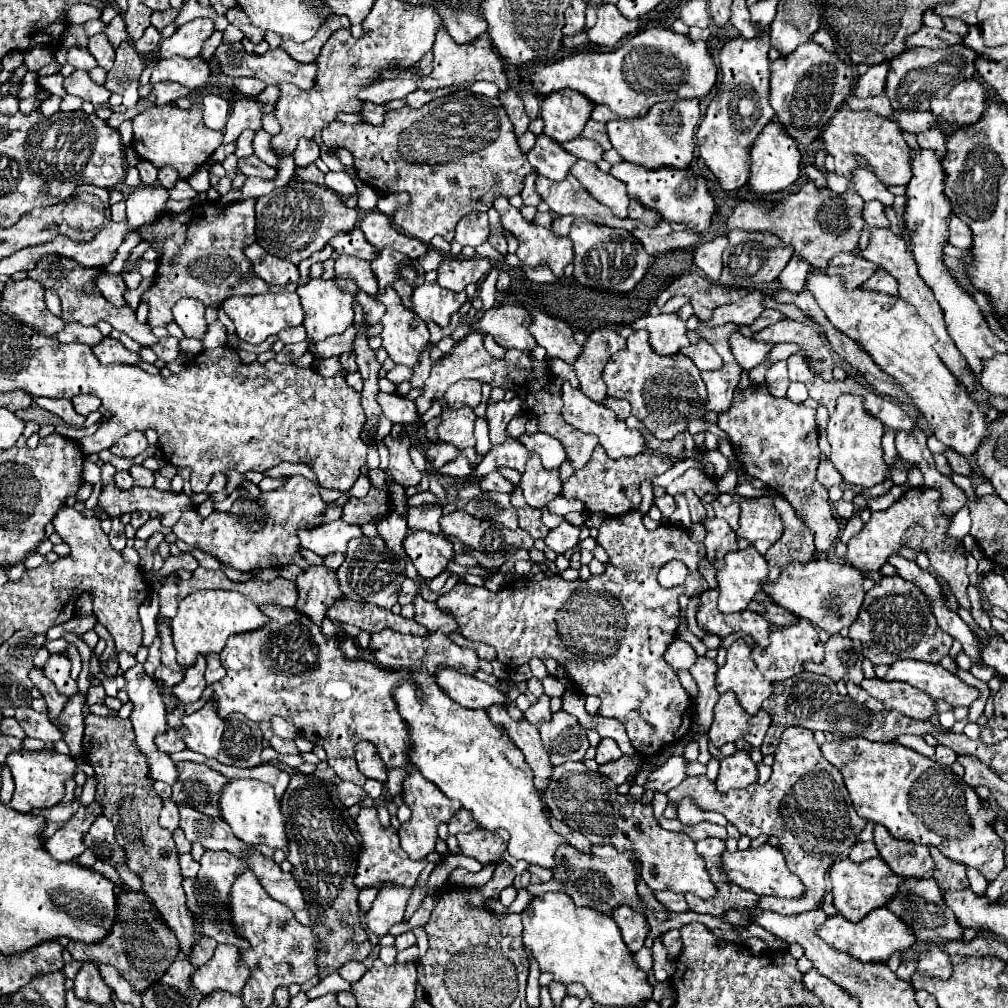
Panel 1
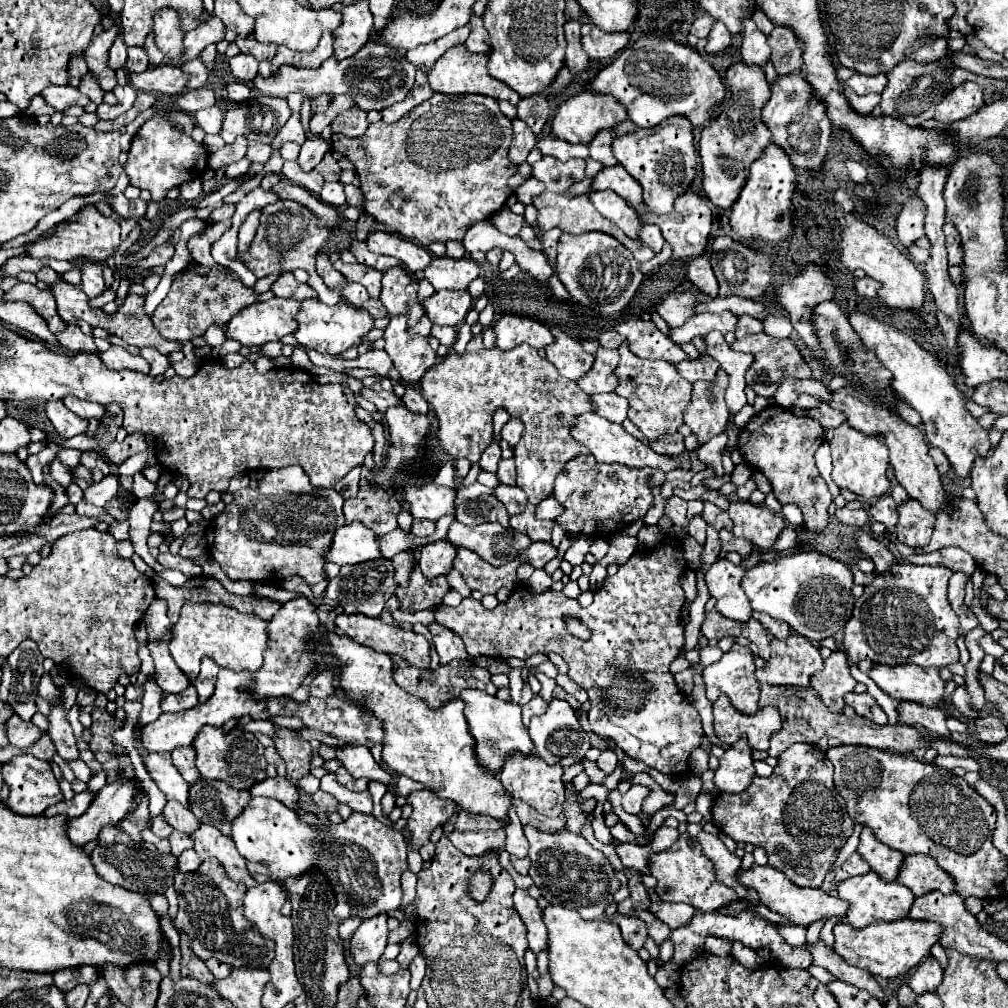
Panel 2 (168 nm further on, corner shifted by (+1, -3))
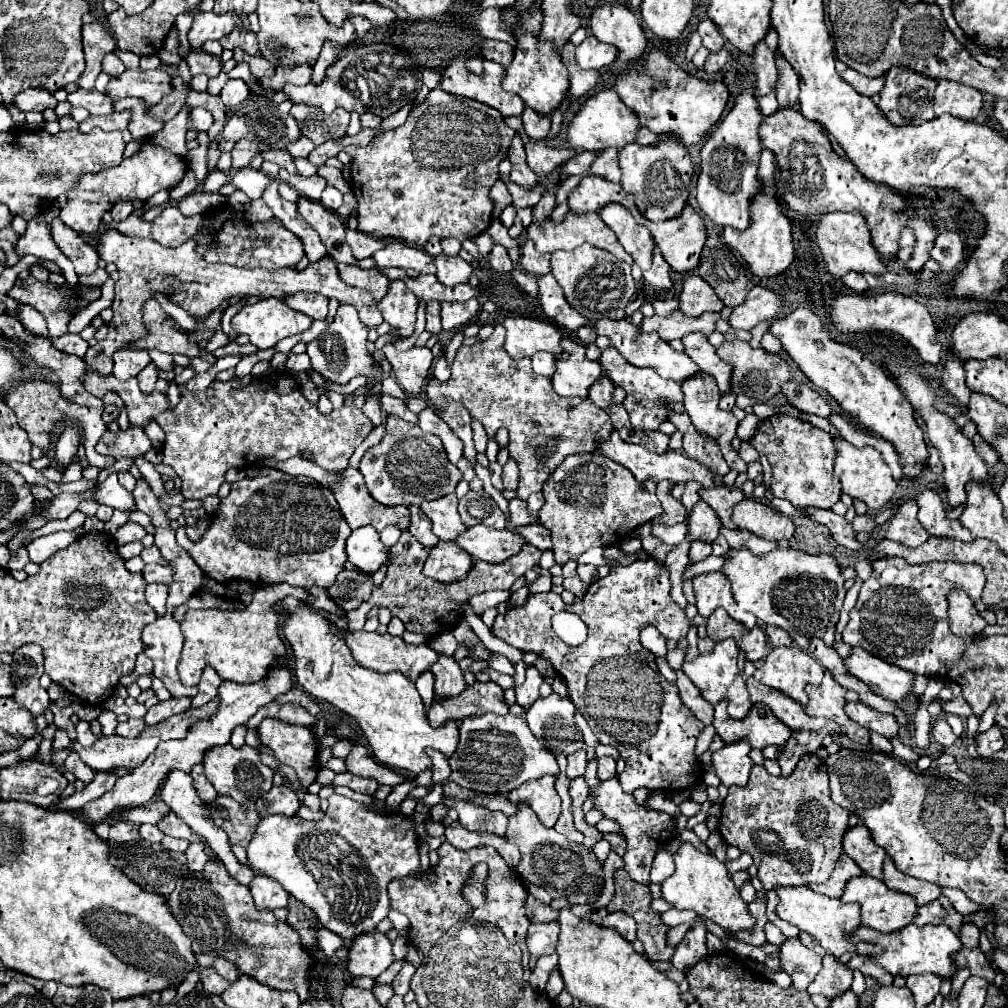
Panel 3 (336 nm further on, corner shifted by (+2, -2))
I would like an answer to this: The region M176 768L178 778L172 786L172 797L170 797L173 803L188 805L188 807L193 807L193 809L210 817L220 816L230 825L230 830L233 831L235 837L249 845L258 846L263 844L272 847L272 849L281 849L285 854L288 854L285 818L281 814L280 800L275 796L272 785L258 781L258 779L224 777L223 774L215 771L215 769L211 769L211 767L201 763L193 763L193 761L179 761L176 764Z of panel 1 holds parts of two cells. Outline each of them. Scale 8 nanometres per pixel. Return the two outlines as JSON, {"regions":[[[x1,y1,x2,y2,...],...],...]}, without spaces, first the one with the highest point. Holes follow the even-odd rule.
{"regions":[[[179,761,176,768,178,778,172,786,172,797,170,797,173,803,188,805,188,807,193,807,193,809,210,817,220,816,219,798,221,790,230,781,230,778,224,777,223,774,207,765,193,763,193,761]],[[230,778,222,787,219,798,220,817,230,825,235,837,249,845,263,844,288,854,285,818,280,811,280,800,275,796,272,785,258,779]]]}

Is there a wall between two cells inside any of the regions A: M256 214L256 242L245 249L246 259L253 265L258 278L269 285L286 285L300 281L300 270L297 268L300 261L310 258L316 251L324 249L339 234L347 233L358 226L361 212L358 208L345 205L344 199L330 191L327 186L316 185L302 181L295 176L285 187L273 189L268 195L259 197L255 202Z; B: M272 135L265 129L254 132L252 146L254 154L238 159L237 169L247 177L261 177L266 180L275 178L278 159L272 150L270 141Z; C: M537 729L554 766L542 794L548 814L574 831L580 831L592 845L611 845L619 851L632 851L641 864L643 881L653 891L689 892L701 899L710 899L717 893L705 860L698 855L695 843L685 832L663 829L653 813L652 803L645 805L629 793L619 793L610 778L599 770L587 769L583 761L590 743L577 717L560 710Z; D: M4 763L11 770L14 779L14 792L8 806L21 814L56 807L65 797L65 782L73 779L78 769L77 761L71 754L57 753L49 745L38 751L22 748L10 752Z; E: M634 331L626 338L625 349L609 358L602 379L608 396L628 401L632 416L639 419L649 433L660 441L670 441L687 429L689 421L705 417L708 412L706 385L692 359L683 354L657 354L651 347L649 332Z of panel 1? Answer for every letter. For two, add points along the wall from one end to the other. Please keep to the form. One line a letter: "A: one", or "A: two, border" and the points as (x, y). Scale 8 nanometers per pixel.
A: two, border (255, 242), (258, 242), (271, 254), (296, 264)
B: two, border (254, 153), (262, 162), (275, 168)
C: two, border (582, 761), (566, 761), (554, 766)
D: one
E: one

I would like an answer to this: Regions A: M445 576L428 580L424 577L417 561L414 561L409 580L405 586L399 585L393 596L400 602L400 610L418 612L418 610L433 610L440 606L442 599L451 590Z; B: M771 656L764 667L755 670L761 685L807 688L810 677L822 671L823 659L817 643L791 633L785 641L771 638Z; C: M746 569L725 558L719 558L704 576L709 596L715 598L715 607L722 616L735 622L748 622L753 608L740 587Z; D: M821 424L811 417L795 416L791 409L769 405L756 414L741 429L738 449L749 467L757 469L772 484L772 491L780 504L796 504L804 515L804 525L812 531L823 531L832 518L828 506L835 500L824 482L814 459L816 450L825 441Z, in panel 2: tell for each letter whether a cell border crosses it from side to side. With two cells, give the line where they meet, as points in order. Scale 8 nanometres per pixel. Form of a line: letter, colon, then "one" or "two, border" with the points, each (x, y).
A: one
B: one
C: one
D: one

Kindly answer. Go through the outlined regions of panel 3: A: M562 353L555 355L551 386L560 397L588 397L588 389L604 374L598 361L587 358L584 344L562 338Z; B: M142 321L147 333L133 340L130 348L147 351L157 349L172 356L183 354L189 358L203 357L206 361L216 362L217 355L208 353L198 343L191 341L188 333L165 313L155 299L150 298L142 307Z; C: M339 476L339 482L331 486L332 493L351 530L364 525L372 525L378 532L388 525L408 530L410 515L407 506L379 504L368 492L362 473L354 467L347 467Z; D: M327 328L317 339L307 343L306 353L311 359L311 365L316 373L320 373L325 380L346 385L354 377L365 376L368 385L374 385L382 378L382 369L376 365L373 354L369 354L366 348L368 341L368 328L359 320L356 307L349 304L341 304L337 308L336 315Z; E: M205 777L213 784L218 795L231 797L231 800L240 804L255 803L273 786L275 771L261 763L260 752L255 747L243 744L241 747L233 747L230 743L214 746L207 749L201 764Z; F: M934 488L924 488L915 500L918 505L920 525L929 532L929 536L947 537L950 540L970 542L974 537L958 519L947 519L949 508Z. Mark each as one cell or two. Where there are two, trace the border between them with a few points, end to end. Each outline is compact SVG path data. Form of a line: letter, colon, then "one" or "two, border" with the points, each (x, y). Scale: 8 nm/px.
A: one
B: one
C: one
D: one
E: one
F: one

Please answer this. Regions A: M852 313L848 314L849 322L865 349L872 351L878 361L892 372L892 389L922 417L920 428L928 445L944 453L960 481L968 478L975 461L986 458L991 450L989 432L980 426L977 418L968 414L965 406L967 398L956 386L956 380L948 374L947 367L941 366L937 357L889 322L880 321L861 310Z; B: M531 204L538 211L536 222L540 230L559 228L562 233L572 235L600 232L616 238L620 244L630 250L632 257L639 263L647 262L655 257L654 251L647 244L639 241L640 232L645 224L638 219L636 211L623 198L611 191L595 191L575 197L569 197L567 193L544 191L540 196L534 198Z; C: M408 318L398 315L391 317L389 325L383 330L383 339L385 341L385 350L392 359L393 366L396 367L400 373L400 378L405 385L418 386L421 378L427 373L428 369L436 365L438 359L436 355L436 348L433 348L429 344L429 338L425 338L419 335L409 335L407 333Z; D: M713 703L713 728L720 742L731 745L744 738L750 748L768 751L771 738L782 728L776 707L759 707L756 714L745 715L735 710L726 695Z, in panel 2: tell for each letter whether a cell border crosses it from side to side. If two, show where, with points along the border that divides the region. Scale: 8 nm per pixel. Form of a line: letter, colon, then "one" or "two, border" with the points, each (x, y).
A: one
B: two, border (587, 194), (587, 198), (593, 207), (603, 217), (610, 220), (632, 240), (638, 241)
C: one
D: one

